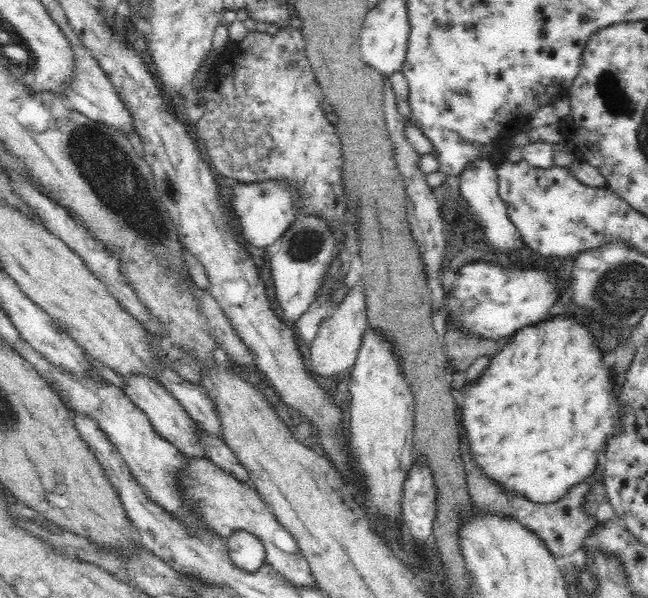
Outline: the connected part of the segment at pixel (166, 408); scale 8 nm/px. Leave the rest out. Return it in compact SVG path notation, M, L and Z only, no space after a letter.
M141 376L128 378L125 382L124 392L130 395L133 402L148 414L152 425L164 438L174 443L174 446L178 447L180 451L190 458L210 460L210 451L202 441L203 430L198 425L198 422L190 416L189 411L182 405L179 398L174 396L174 393L170 392L166 385L155 383L153 380L147 380L147 378L142 378Z

